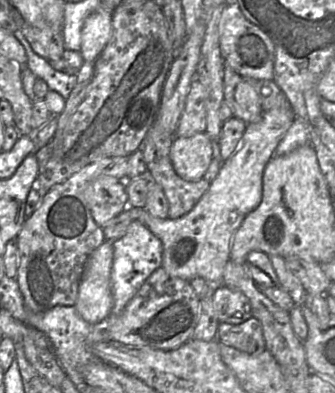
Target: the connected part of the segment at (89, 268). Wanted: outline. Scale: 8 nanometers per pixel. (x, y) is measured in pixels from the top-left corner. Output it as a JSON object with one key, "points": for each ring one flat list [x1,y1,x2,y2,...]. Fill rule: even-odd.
{"points":[[105,240,88,257,74,305,89,323,100,323,111,315,113,297,110,275,113,263,113,240]]}

